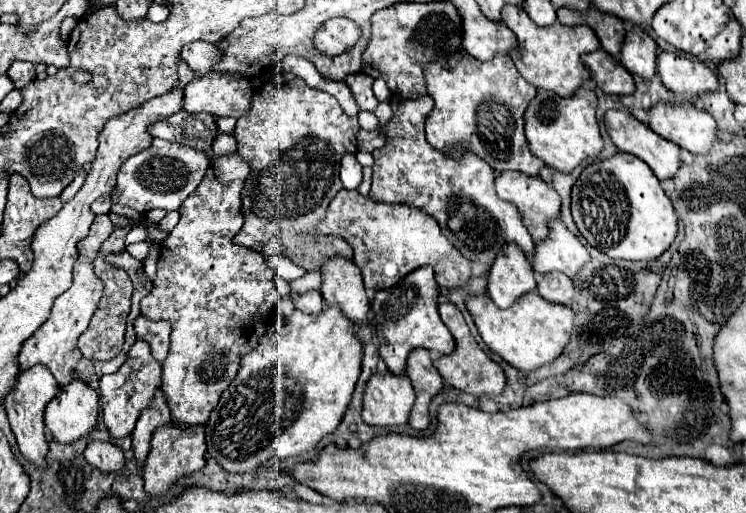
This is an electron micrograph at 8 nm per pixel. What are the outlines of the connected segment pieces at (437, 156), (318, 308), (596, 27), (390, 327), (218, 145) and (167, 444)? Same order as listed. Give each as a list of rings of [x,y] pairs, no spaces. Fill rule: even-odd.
[[[394,94],[390,98],[394,110],[392,118],[384,126],[386,144],[380,150],[374,150],[374,178],[370,198],[384,204],[408,204],[418,210],[424,210],[448,236],[448,240],[472,262],[482,262],[492,266],[496,254],[506,244],[516,244],[526,254],[528,260],[534,260],[534,242],[528,228],[522,222],[520,210],[502,198],[498,198],[494,188],[494,170],[480,162],[474,154],[468,158],[454,160],[448,154],[434,150],[424,136],[425,117],[433,110],[434,101],[430,96],[406,100]]]
[[[310,290],[308,294],[292,294],[292,300],[294,300],[294,306],[300,312],[316,314],[316,312],[322,312],[324,310],[324,298],[316,290]]]
[[[592,8],[588,10],[588,14],[576,14],[576,10],[558,10],[558,20],[560,24],[566,26],[578,26],[578,24],[590,26],[598,36],[602,50],[612,54],[612,58],[620,56],[626,38],[626,28],[620,18],[612,14],[600,14],[596,8]]]
[[[424,266],[420,270],[410,272],[404,276],[396,286],[376,292],[372,310],[376,314],[376,336],[380,340],[380,358],[386,362],[388,370],[394,376],[406,374],[406,360],[408,354],[416,348],[434,350],[444,354],[452,354],[456,350],[456,342],[450,334],[450,330],[444,326],[444,322],[438,316],[438,284],[434,280],[432,268]]]
[[[220,134],[218,138],[216,138],[216,142],[214,142],[214,148],[212,148],[212,154],[210,154],[210,158],[212,156],[224,156],[224,154],[234,154],[236,152],[236,140],[234,140],[234,136],[226,136],[226,134]]]
[[[168,424],[156,430],[152,438],[152,448],[146,458],[146,466],[142,470],[144,490],[148,496],[164,496],[184,474],[194,474],[204,468],[204,426],[192,426],[188,430],[176,430],[176,426]]]

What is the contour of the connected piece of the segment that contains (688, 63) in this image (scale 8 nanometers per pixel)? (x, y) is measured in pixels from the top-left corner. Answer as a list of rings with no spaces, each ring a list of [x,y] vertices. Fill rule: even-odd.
[[[670,52],[658,56],[658,74],[670,92],[686,98],[714,92],[718,88],[718,78],[706,64]]]

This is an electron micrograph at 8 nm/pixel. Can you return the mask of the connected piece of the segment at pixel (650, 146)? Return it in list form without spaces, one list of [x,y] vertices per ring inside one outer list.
[[[608,110],[606,116],[604,116],[604,124],[606,124],[606,130],[612,138],[612,142],[616,144],[616,148],[620,152],[628,152],[632,156],[638,156],[640,160],[644,160],[652,172],[656,174],[658,180],[668,180],[668,178],[674,178],[676,172],[680,170],[682,166],[682,160],[680,160],[680,148],[664,138],[660,138],[656,132],[652,132],[646,124],[638,122],[630,112],[624,112],[624,110]]]

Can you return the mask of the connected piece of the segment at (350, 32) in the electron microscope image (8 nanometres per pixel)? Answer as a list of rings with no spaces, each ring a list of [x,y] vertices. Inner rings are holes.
[[[332,18],[314,34],[316,50],[328,58],[348,52],[358,40],[360,26],[350,18]]]

